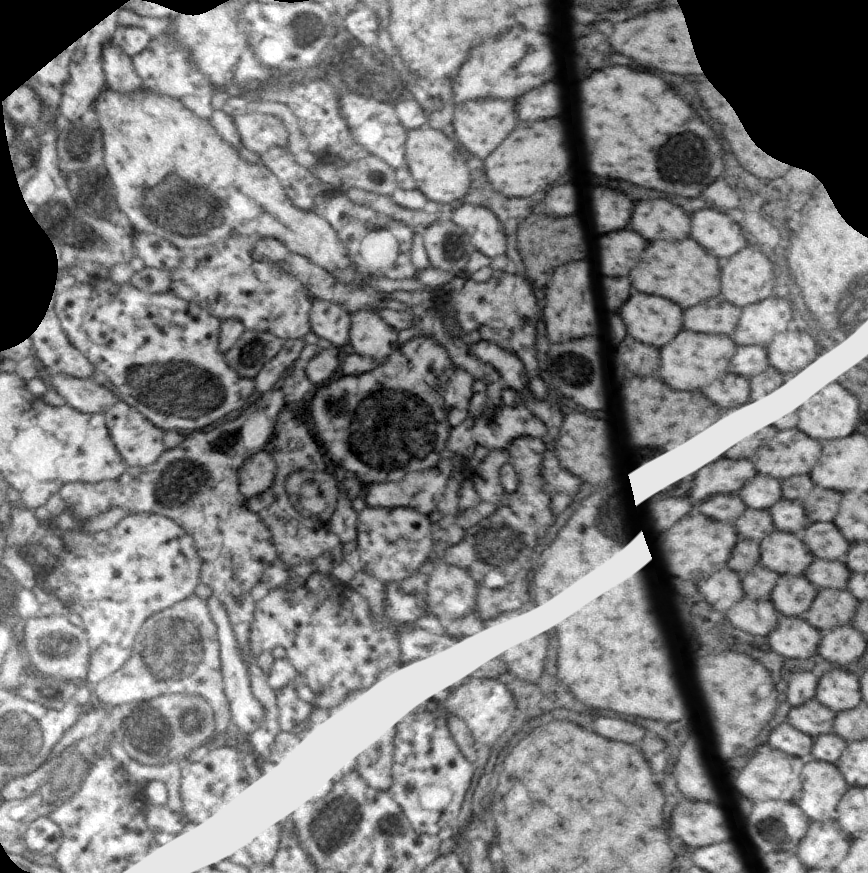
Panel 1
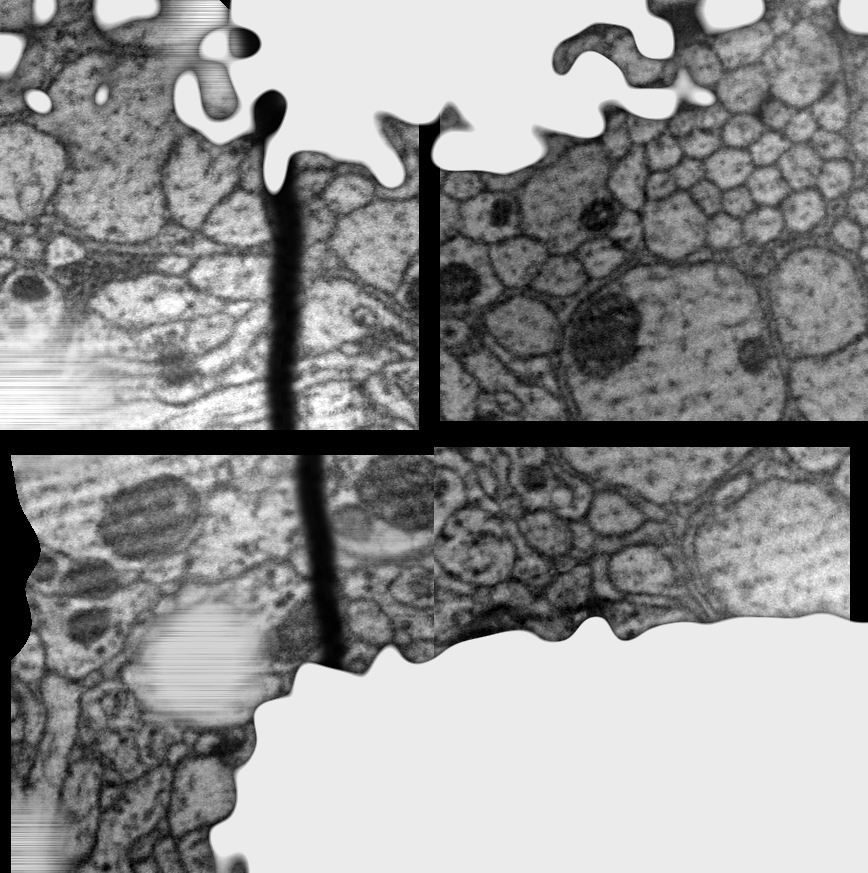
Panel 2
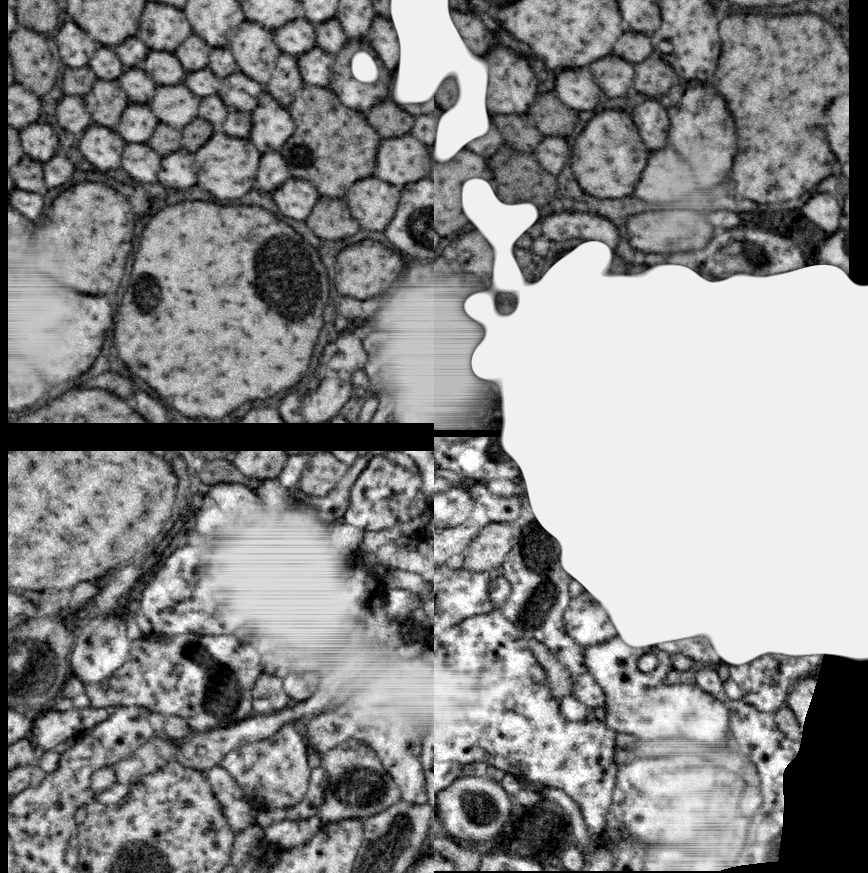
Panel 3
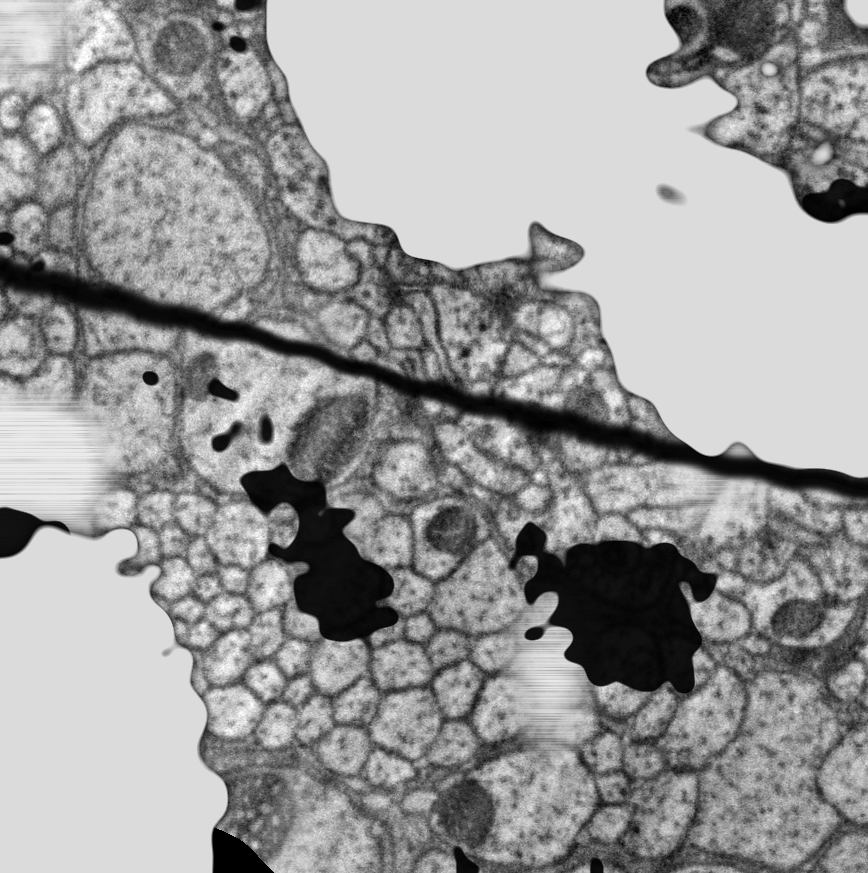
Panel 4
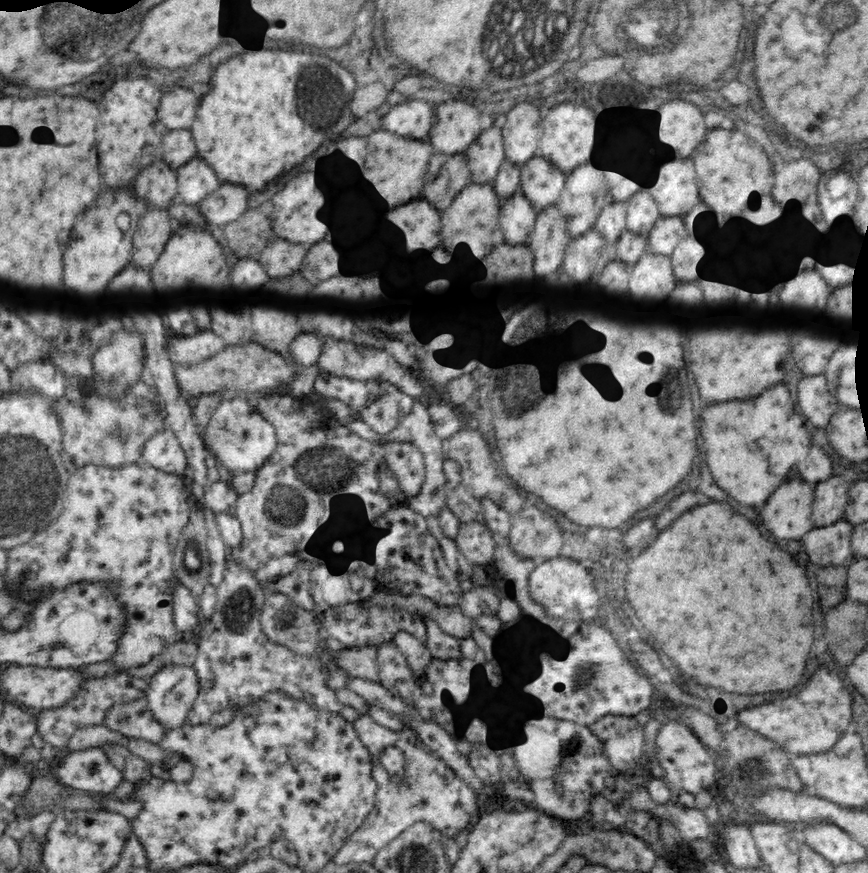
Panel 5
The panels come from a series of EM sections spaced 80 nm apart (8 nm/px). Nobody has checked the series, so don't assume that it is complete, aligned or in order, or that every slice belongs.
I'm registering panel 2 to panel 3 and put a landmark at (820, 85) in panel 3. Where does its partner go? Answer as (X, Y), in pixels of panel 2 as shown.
(75, 129)

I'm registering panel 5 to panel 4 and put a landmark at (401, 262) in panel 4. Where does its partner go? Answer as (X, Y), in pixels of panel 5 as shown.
(491, 606)

